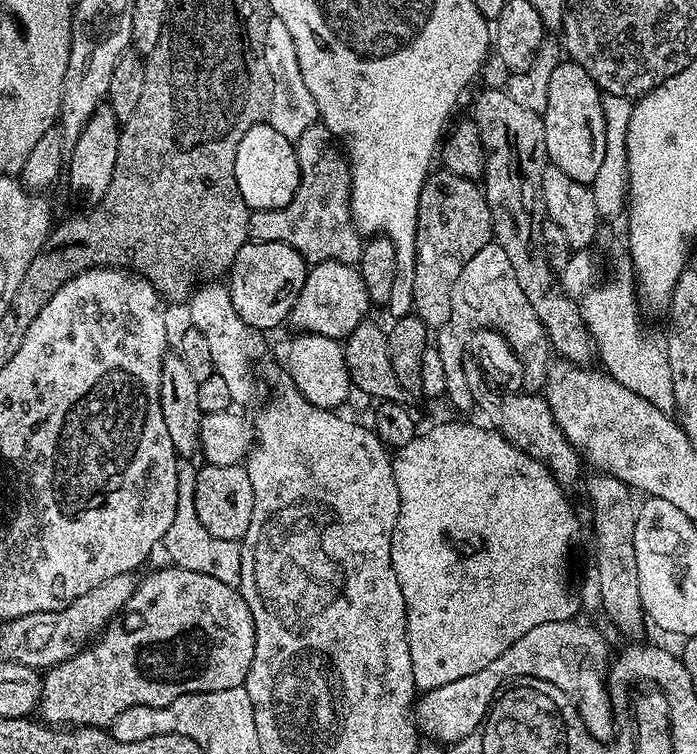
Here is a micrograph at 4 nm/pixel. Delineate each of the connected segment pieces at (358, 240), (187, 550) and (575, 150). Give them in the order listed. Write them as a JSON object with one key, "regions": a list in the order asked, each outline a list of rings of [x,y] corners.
{"regions":[[[[323,122],[306,126],[306,131],[294,141],[296,157],[298,158],[298,190],[294,190],[294,198],[286,202],[281,208],[257,208],[248,213],[248,234],[253,241],[282,242],[298,254],[309,265],[322,262],[342,262],[353,266],[359,265],[360,255],[364,249],[362,233],[352,221],[352,169],[348,163],[347,155],[342,151],[341,145]]],[[[180,458],[176,461],[178,470],[178,506],[174,510],[174,520],[170,522],[170,530],[166,530],[162,552],[169,556],[171,563],[178,568],[194,570],[198,574],[210,574],[210,578],[218,578],[218,582],[236,586],[240,583],[240,571],[242,570],[242,558],[240,557],[240,545],[234,540],[223,540],[214,538],[202,522],[198,522],[198,510],[194,510],[194,482],[198,471],[197,465],[192,465],[193,461],[188,458]]],[[[561,62],[550,74],[550,91],[546,93],[544,137],[551,167],[570,174],[574,182],[592,185],[601,169],[606,149],[606,119],[602,110],[603,95],[582,66]]]]}

